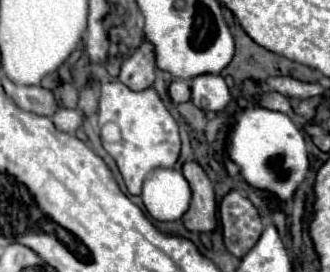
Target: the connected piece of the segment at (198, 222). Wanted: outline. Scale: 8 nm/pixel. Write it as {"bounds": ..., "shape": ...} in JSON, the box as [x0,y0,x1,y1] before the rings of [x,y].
{"bounds":[181,160,217,232],"shape":[[[195,160],[183,162],[181,172],[183,172],[185,180],[189,182],[191,194],[193,194],[189,210],[183,216],[185,228],[191,232],[211,232],[217,224],[217,220],[215,220],[217,204],[215,204],[211,180],[207,178],[201,164]]]}

